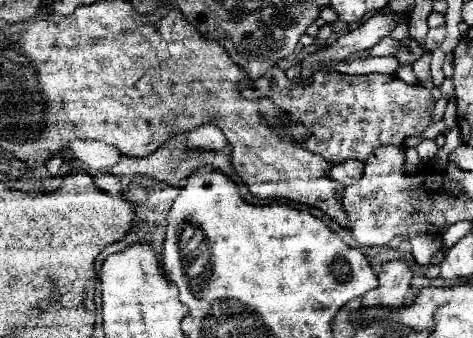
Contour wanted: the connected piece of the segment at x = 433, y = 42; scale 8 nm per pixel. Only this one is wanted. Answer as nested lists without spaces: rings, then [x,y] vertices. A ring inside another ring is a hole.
[[[431,28],[431,30],[427,32],[427,38],[423,40],[423,46],[433,52],[435,48],[441,46],[443,38],[445,38],[445,28]]]

